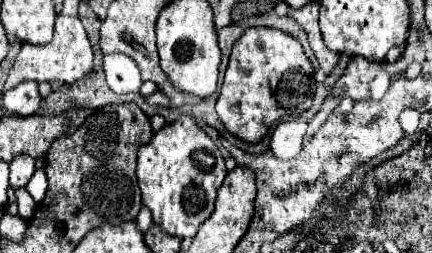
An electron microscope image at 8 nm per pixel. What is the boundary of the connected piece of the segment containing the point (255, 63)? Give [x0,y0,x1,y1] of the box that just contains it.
[216,28,314,142]

